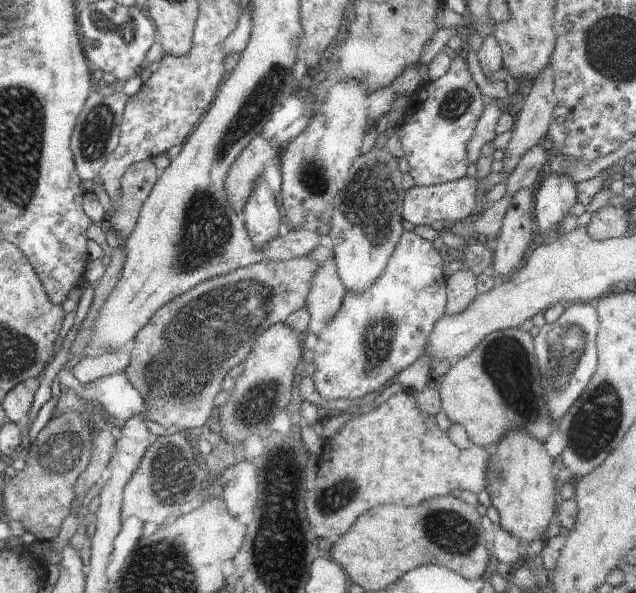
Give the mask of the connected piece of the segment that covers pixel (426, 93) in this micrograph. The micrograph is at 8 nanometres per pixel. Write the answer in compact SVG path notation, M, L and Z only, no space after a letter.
M464 53L451 60L448 72L444 76L423 82L422 86L417 88L400 122L399 134L405 152L403 157L408 161L409 173L416 185L435 185L466 177L466 168L470 165L467 146L474 136L476 125L485 108L482 104L482 93L472 79Z

